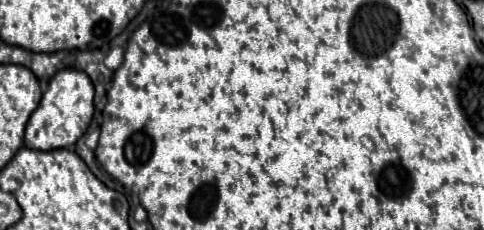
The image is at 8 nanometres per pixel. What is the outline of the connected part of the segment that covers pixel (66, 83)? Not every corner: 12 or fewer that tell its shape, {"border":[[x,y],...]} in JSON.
{"border":[[84,71],[56,73],[24,145],[72,147],[94,113]]}

